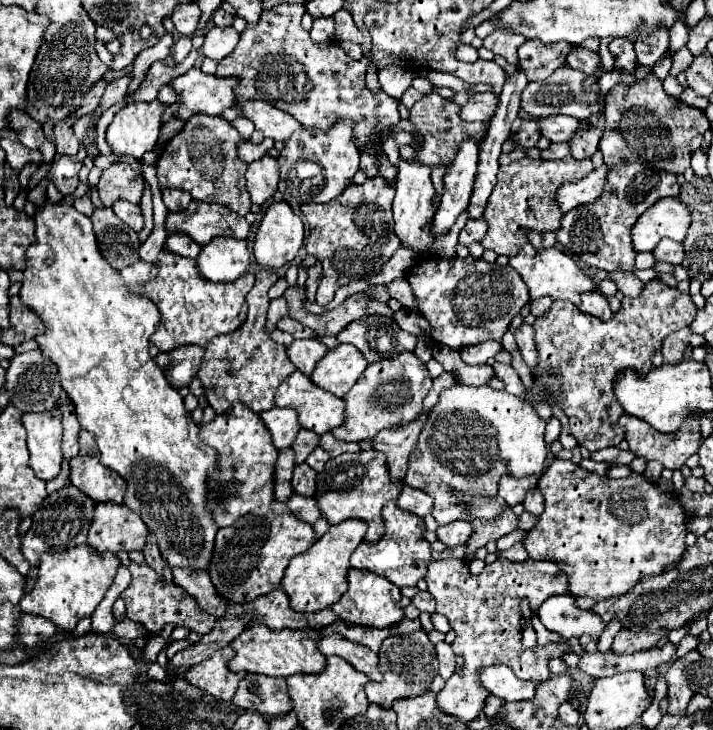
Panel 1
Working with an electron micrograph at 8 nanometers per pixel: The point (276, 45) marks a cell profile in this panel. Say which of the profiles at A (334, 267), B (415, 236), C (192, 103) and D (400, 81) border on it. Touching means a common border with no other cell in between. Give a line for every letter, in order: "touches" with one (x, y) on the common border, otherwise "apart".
A: touches (385, 180)
B: touches (396, 176)
C: touches (234, 76)
D: touches (389, 95)

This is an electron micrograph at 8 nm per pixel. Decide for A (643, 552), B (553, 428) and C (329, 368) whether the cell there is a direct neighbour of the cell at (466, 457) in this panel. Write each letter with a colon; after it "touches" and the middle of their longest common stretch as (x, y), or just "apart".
A: touches (544, 469)
B: touches (544, 434)
C: apart

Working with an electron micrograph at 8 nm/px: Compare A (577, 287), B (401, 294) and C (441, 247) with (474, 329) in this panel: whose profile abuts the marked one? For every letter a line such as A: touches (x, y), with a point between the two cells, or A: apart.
A: touches (522, 279)
B: touches (412, 292)
C: touches (442, 258)

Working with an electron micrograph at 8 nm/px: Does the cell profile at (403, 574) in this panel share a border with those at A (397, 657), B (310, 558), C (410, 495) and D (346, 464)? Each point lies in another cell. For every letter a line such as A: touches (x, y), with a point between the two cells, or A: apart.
A: apart
B: touches (352, 553)
C: touches (408, 511)
D: touches (384, 522)

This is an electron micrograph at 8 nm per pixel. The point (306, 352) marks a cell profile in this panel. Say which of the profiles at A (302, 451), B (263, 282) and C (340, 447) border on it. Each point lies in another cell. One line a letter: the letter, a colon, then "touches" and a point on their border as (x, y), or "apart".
A: apart
B: touches (290, 359)
C: apart

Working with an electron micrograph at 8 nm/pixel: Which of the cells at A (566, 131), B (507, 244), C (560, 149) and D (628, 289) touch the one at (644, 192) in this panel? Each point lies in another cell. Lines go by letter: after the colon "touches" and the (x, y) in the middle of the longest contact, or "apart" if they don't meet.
A: apart
B: touches (560, 222)
C: apart
D: touches (615, 271)

